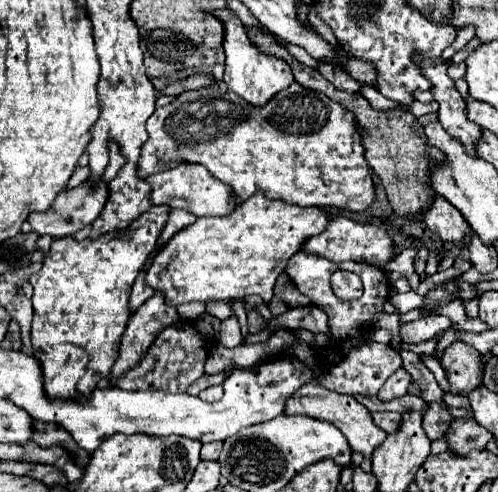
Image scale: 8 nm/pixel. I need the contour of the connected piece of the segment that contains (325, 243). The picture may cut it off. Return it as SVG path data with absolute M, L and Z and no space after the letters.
M333 217L323 233L309 237L303 243L303 251L325 257L337 265L351 259L351 261L367 261L367 263L373 263L375 267L383 267L387 261L393 259L393 253L391 253L393 241L389 239L389 235L385 231L381 231L373 225L361 225L361 223L355 223L347 217Z

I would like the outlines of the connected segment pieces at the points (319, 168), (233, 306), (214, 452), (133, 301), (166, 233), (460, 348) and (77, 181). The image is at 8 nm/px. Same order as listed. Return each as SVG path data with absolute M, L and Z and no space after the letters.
M293 83L291 87L279 91L265 107L251 107L247 101L239 99L235 93L225 91L223 85L221 85L221 91L213 91L213 89L185 91L173 103L155 109L155 113L147 119L147 133L149 133L149 139L143 145L143 153L141 153L141 159L139 159L139 171L137 171L137 175L141 179L145 179L151 173L157 173L159 169L163 169L161 167L161 161L165 163L165 169L169 169L173 163L189 161L189 163L201 163L201 165L205 165L209 169L209 173L213 173L223 183L231 185L235 189L235 195L237 195L239 201L249 199L257 191L263 191L269 199L283 199L285 203L295 203L295 205L301 205L301 207L315 205L315 207L337 207L337 209L347 209L347 211L365 211L373 203L373 199L375 199L373 173L371 173L371 167L367 165L367 159L365 159L363 137L361 137L361 129L359 129L359 125L355 121L355 115L349 109L345 109L343 105L331 101L327 95L317 93L317 91L311 91L311 89L305 89L305 87L297 85L297 83Z
M236 299L232 301L227 300L226 304L238 317L241 332L243 333L243 341L241 343L245 343L245 338L248 334L248 320L247 312L245 311L245 302L243 299Z
M205 443L203 449L201 449L201 459L207 459L207 461L217 461L219 453L221 453L221 447L223 443Z
M141 271L141 275L135 279L135 283L133 283L133 291L131 291L131 297L129 297L129 307L131 307L131 311L135 311L135 309L139 309L153 293L151 293L153 289L149 289L147 285L145 285L145 271Z
M171 209L171 213L169 213L169 221L167 221L167 225L165 225L165 229L161 231L161 237L159 237L159 247L165 245L165 243L167 243L179 229L191 225L191 221L195 221L195 219L197 219L197 217L191 215L191 213L187 213L187 211Z
M455 341L441 357L451 395L469 395L481 383L481 357L471 345Z
M88 165L77 168L72 177L70 178L66 189L72 189L79 186L89 178L89 175L90 169Z

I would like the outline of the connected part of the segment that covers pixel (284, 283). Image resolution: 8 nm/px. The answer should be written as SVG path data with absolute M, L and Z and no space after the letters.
M287 273L279 275L273 291L275 291L275 297L279 297L281 301L285 301L289 307L299 307L299 305L309 305L311 303L309 299L305 299L303 295L299 295L299 291L295 289L295 285L287 277Z

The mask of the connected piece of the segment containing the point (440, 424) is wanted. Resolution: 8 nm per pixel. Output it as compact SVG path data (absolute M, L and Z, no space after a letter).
M437 403L429 405L429 411L423 415L423 427L425 427L427 435L431 437L431 441L443 437L443 433L447 431L451 419L453 417L443 407L439 407Z

